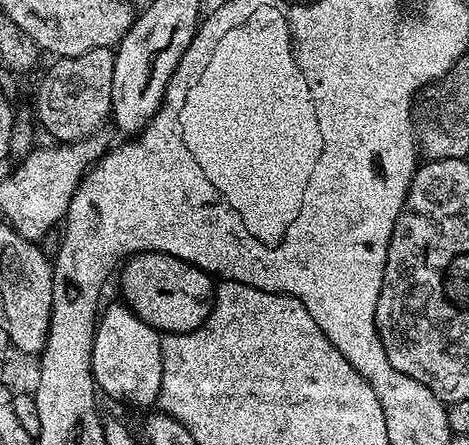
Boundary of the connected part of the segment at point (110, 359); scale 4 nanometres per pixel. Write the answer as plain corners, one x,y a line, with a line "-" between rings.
122,301
102,308
95,324
95,340
91,354
91,375
95,386
111,399
120,399
131,407
154,408
159,401
161,373
163,372
163,340
141,317
131,312

